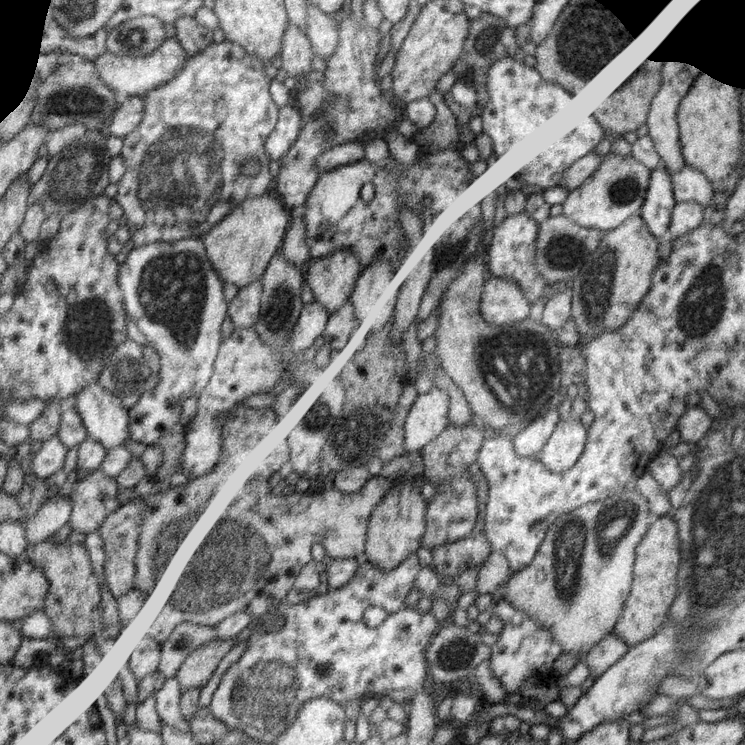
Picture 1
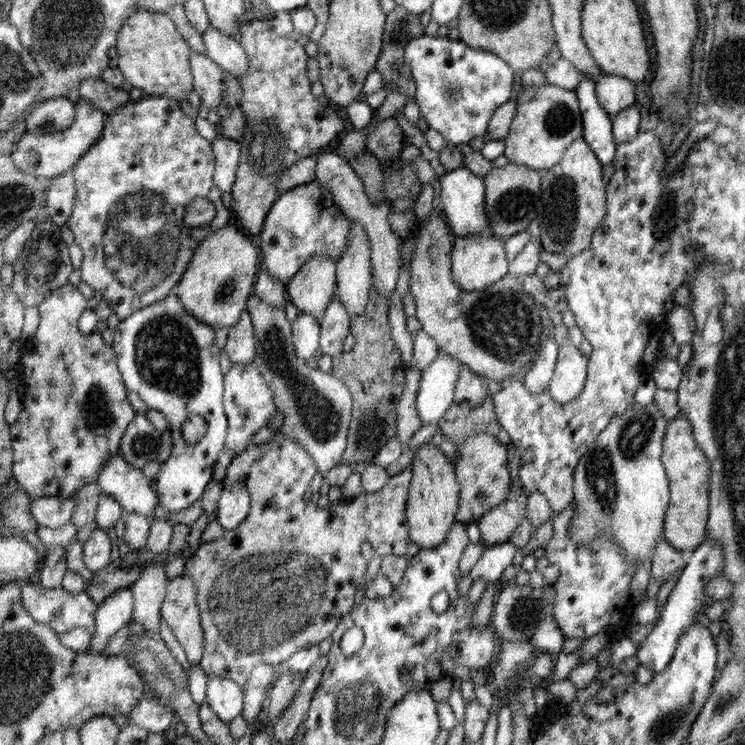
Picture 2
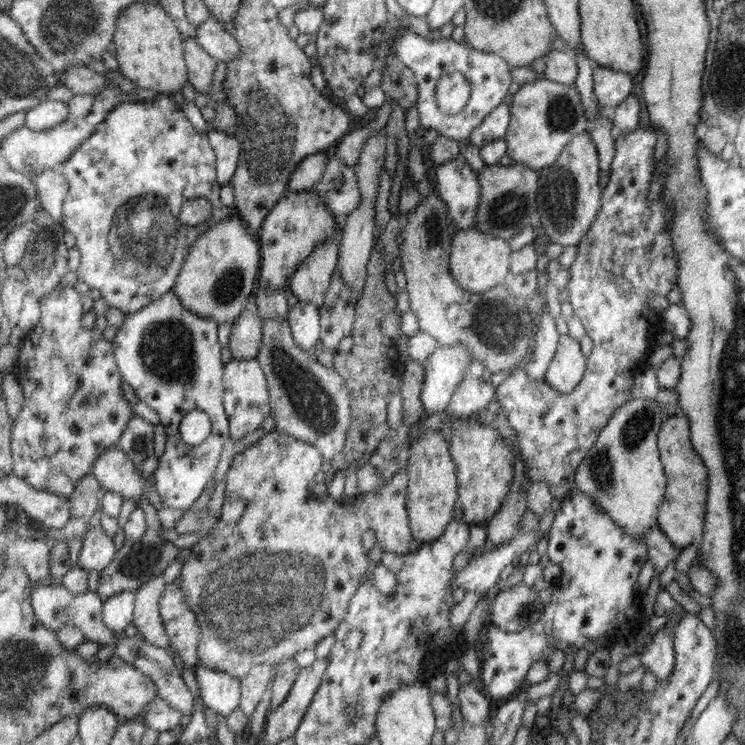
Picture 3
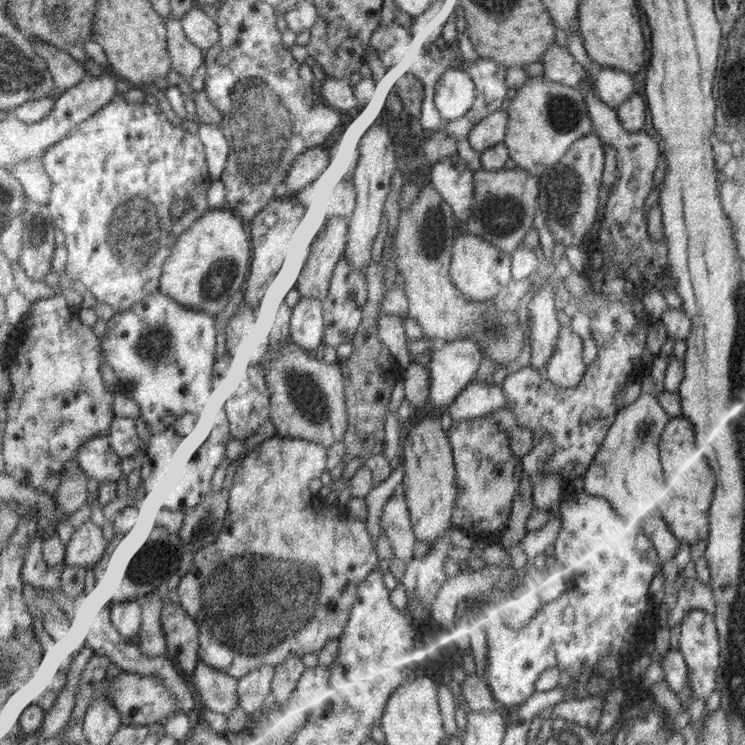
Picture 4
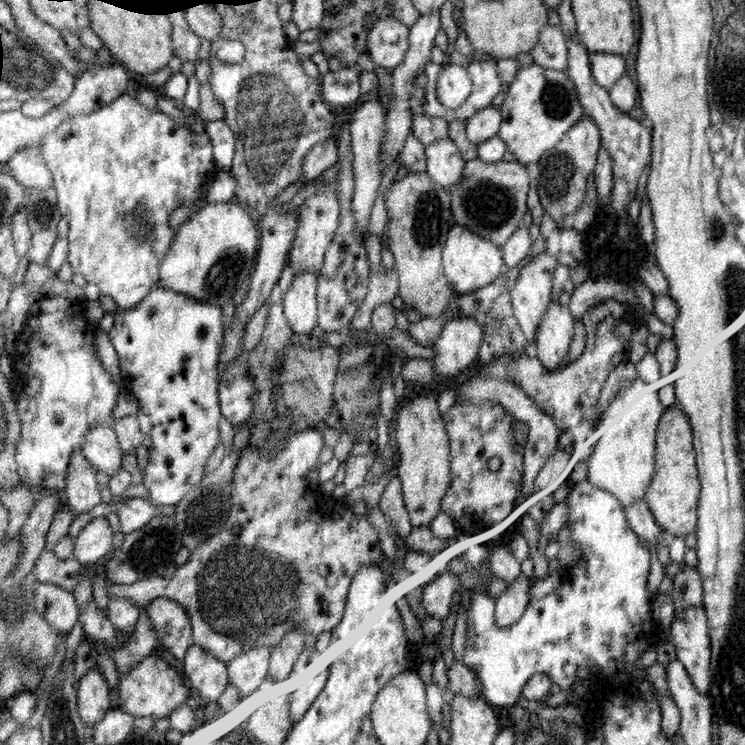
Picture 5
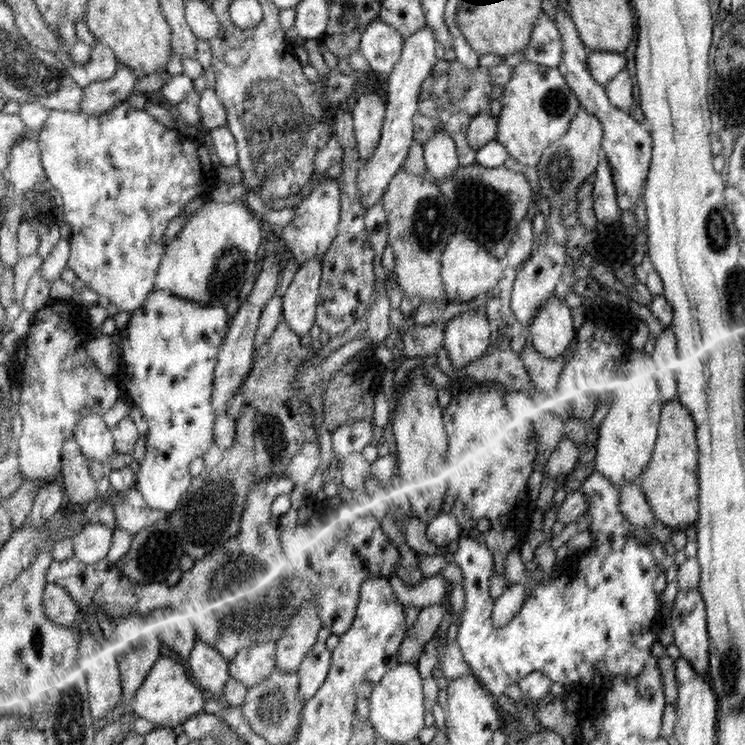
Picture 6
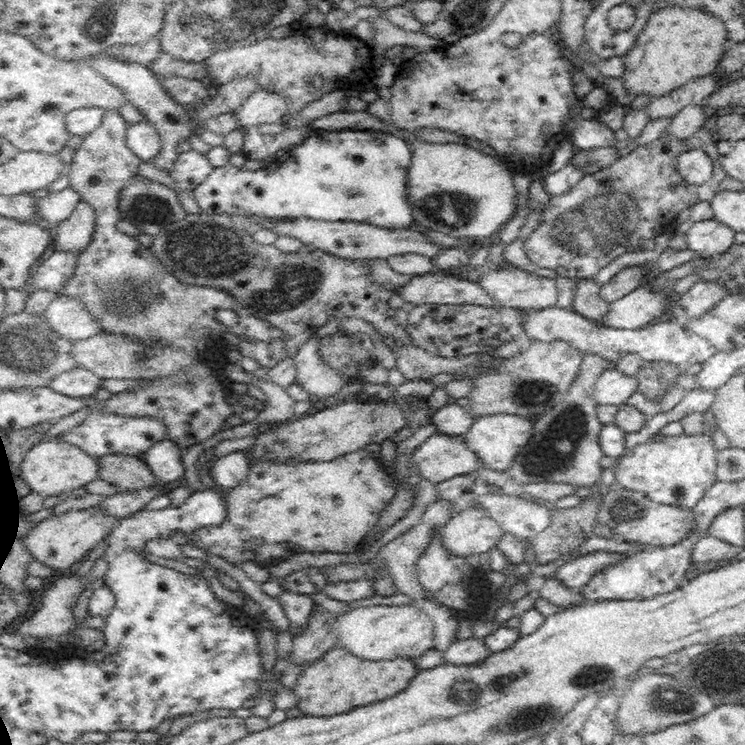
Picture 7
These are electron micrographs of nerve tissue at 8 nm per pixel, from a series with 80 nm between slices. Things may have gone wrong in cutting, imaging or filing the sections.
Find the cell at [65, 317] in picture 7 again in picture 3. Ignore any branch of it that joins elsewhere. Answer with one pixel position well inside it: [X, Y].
[252, 688]

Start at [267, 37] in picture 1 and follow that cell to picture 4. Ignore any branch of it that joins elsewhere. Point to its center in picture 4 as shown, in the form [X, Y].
[126, 25]

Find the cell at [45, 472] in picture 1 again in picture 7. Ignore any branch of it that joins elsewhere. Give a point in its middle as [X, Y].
[142, 141]

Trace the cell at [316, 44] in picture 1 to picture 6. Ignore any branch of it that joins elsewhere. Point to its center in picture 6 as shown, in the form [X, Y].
[202, 20]

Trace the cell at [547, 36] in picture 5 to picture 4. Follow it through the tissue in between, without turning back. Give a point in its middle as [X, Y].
[559, 67]

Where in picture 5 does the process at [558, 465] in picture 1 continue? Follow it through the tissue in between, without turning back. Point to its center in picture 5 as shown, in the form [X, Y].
[557, 331]

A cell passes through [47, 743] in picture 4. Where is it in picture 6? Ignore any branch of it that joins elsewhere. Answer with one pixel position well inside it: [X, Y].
[30, 744]

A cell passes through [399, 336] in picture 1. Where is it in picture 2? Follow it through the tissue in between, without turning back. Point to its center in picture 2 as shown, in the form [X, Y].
[345, 187]

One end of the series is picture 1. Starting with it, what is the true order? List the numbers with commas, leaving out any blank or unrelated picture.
1, 2, 3, 4, 5, 6, 7

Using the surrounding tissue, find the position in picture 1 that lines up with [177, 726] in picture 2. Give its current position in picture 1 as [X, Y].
[77, 648]

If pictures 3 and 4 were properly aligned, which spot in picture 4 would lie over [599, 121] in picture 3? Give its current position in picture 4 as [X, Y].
[603, 128]

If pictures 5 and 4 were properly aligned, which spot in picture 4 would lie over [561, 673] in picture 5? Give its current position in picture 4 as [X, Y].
[568, 671]

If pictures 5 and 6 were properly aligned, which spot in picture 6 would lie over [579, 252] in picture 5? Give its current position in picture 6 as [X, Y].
[580, 257]

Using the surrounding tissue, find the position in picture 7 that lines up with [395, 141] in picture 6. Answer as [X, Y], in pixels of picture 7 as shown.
[605, 344]

